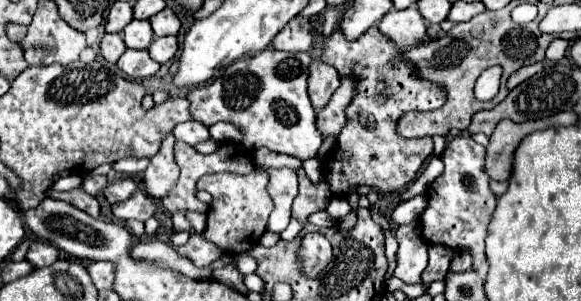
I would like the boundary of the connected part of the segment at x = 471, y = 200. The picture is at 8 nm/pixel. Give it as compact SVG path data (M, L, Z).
M470 135L454 137L444 153L444 173L434 179L426 191L426 209L420 217L420 233L428 245L444 245L454 251L466 251L472 255L472 269L478 269L484 257L484 237L490 217L496 209L496 197L490 189L490 177L484 173L486 149L478 145Z

